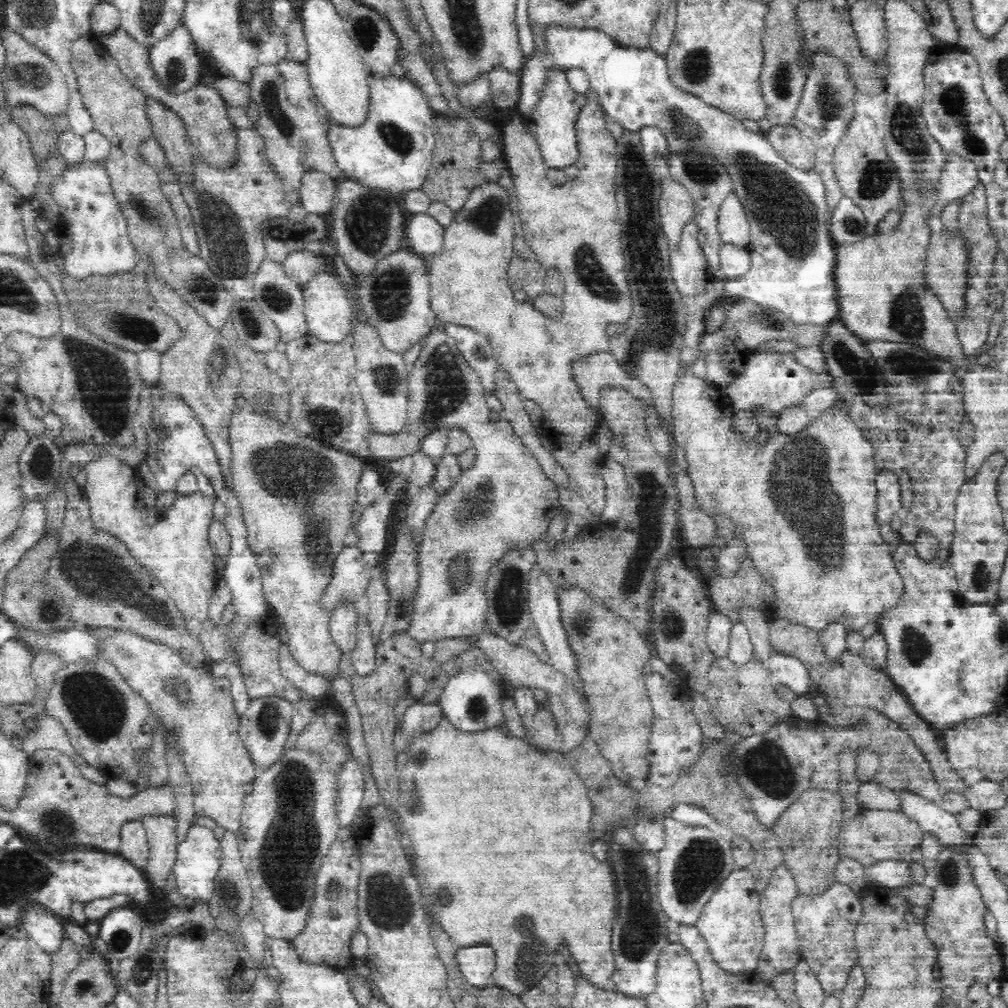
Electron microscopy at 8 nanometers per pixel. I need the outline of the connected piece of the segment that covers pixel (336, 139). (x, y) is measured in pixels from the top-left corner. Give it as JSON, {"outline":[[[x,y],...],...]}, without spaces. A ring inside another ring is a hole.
{"outline":[[[369,77],[371,83],[371,120],[363,129],[345,129],[332,123],[331,143],[335,147],[335,157],[344,175],[368,186],[376,186],[398,194],[403,190],[418,189],[427,177],[431,165],[432,150],[435,147],[435,131],[433,130],[433,109],[431,109],[422,94],[414,86],[412,80],[395,77]]]}

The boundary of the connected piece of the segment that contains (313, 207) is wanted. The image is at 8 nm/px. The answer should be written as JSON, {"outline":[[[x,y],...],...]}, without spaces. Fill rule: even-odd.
{"outline":[[[308,171],[301,177],[299,201],[310,214],[328,214],[337,192],[337,180],[322,171]]]}

